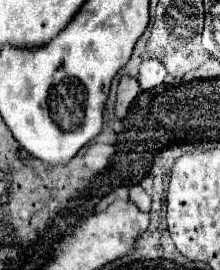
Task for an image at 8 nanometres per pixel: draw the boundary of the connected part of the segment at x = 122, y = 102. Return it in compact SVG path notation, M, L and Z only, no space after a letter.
M122 76L118 90L116 90L116 106L114 112L118 118L124 118L128 112L128 106L132 104L132 100L140 94L140 84L136 78L132 76Z

